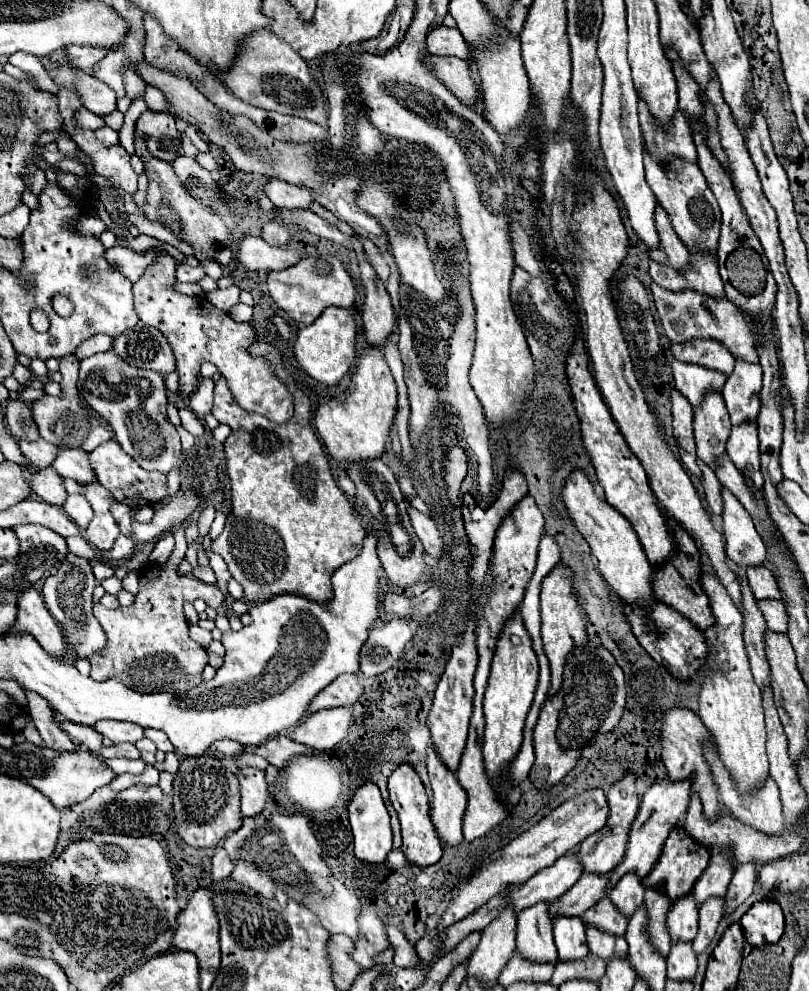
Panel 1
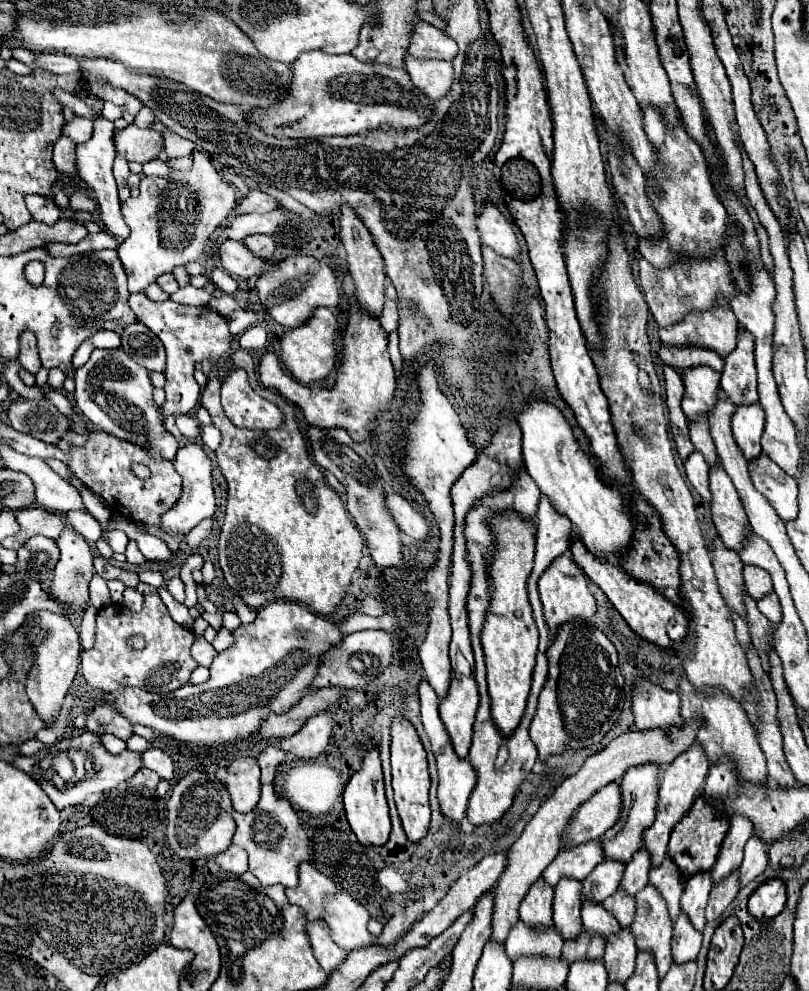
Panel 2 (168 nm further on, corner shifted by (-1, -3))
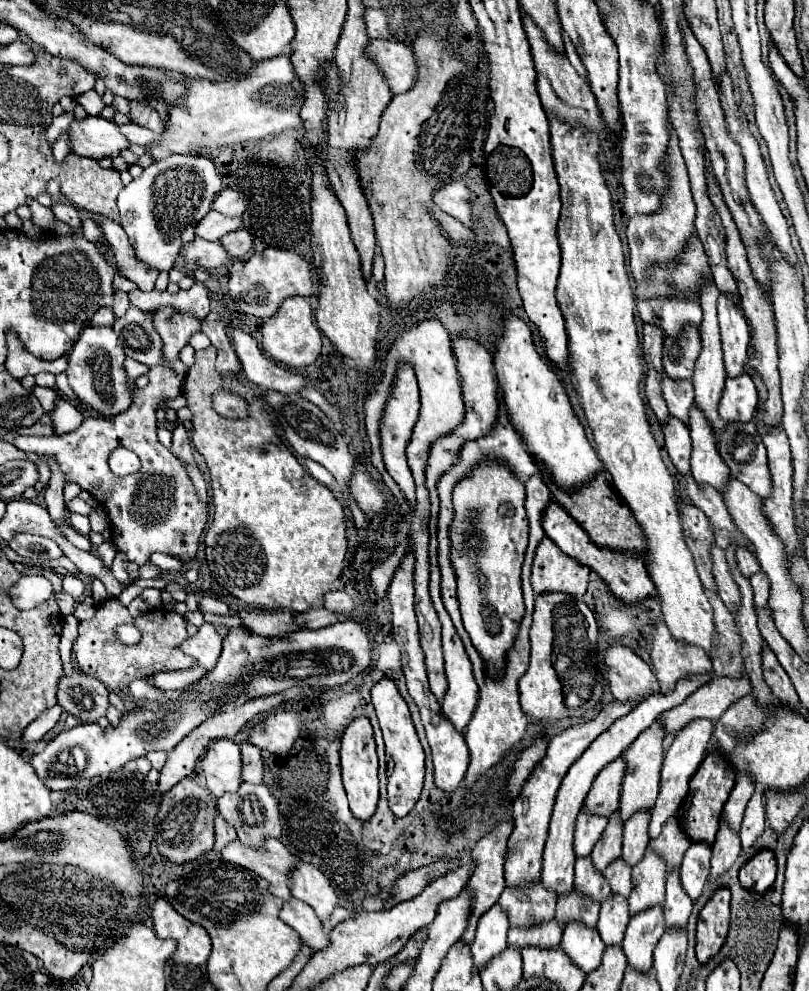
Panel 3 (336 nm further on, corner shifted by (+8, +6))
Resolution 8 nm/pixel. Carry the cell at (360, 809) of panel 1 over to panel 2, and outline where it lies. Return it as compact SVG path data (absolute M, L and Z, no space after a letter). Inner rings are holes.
M370 750L364 756L362 770L358 770L346 784L344 810L350 822L350 828L362 846L384 846L388 842L390 816L388 816L388 804L384 796L384 780L382 780L382 766L380 766L378 750Z

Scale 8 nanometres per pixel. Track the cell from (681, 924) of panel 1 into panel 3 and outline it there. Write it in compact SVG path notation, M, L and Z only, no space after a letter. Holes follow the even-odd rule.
M693 843L681 863L681 885L695 901L709 877L709 861L711 861L711 845L707 843Z

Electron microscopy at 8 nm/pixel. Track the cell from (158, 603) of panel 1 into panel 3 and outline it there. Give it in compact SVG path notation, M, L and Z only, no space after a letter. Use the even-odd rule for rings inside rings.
M107 599L95 613L93 619L79 623L79 637L73 643L73 653L79 663L79 669L91 677L97 677L107 689L121 691L131 681L151 677L157 671L181 671L197 665L193 657L187 657L181 651L181 643L187 639L187 625L183 615L175 611L153 609L139 617L131 617L127 607L117 599ZM123 623L133 623L141 631L141 641L137 645L123 645L115 637L115 629Z

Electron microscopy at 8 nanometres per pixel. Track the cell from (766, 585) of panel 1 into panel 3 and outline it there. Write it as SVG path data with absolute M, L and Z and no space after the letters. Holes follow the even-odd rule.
M739 547L735 555L737 555L737 565L739 565L739 571L741 571L745 577L751 577L753 573L757 573L757 571L761 569L761 567L759 567L757 557L755 557L749 549Z

